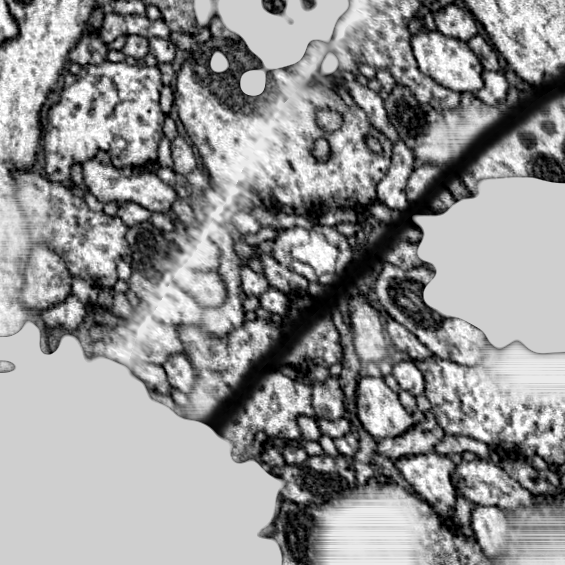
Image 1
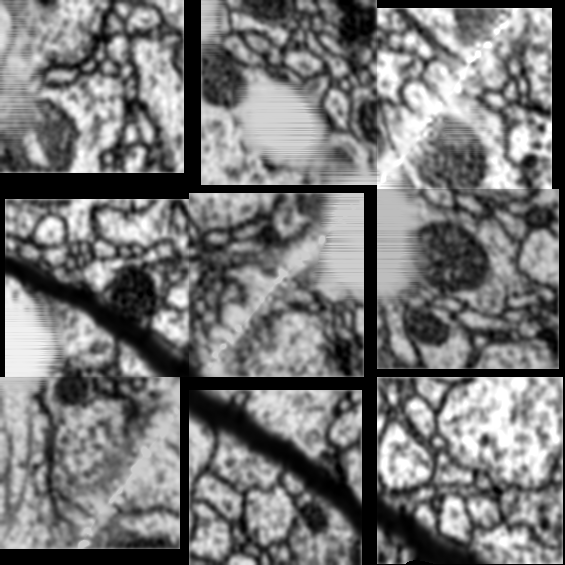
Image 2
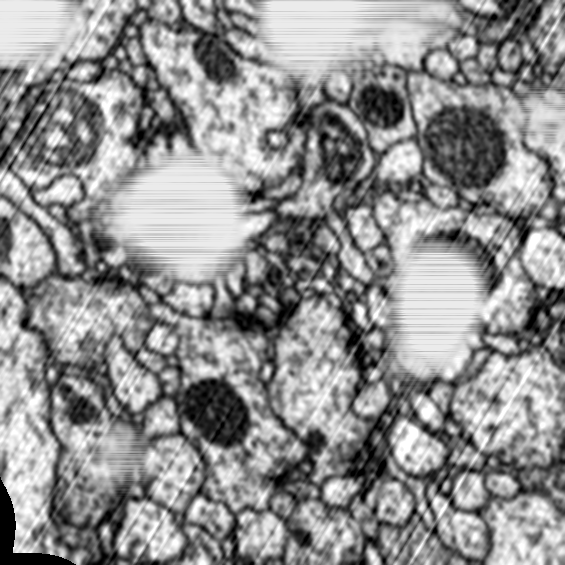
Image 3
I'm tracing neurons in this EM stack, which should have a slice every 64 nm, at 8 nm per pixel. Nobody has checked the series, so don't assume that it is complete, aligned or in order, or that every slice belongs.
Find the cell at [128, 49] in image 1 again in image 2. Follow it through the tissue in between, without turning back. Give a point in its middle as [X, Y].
[119, 46]

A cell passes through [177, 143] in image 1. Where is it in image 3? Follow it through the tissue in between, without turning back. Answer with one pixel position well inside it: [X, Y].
[158, 151]

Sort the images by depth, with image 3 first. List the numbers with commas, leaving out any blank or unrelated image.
3, 2, 1

